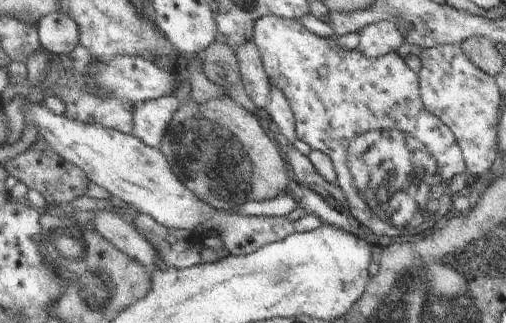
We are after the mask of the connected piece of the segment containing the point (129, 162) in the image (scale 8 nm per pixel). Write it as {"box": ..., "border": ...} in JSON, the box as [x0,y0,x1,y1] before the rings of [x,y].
{"box":[23,101,296,256],"border":[[[27,101],[23,112],[26,121],[34,123],[37,129],[37,140],[44,141],[62,159],[82,168],[89,179],[104,188],[113,199],[119,198],[132,204],[168,229],[183,229],[203,238],[216,237],[235,256],[251,254],[296,233],[292,221],[286,216],[254,217],[226,211],[222,213],[212,205],[206,205],[176,177],[168,158],[159,148],[146,145],[134,135],[129,136],[104,125],[86,125],[66,117],[65,113],[56,115],[41,103],[36,105]]]}

